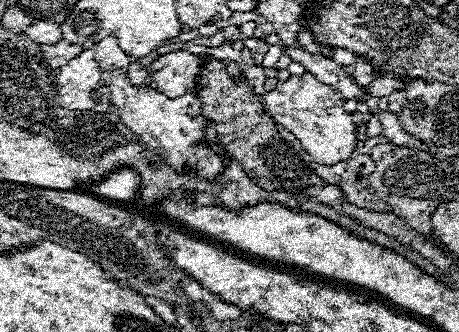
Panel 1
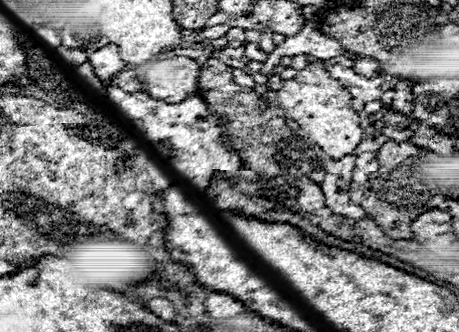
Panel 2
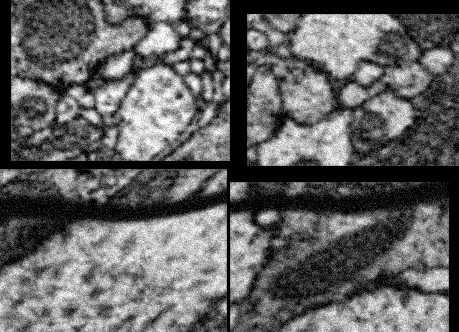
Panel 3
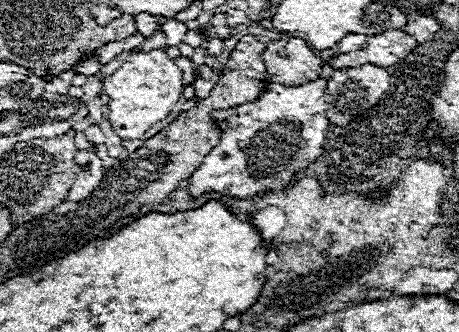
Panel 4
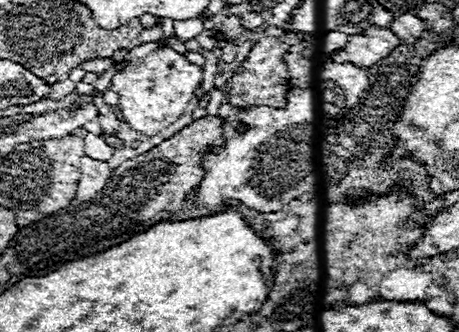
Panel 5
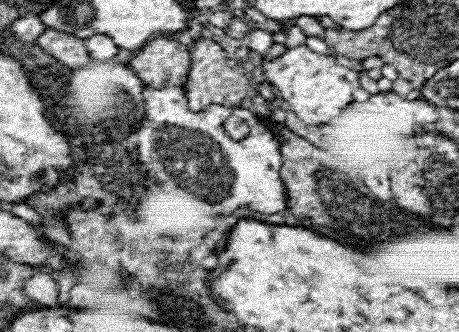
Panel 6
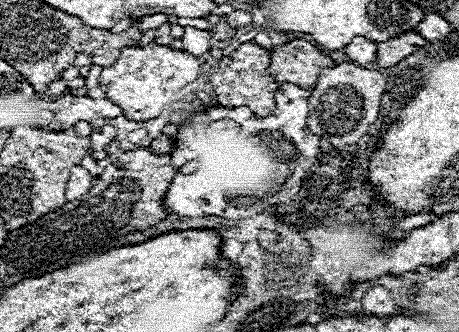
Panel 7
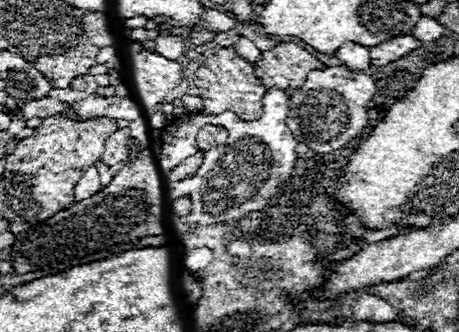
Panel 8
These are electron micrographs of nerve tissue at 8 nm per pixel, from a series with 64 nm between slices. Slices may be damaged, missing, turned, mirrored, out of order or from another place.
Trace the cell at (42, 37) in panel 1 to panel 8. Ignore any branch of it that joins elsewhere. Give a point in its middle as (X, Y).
(428, 30)

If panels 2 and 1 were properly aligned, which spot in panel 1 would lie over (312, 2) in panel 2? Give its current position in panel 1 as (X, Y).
(306, 2)

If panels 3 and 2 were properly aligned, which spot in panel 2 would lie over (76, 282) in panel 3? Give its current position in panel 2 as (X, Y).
(353, 307)

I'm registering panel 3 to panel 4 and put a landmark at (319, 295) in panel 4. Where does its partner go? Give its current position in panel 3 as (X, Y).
(307, 290)

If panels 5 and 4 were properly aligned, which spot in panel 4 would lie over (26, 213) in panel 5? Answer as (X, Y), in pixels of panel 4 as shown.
(18, 212)

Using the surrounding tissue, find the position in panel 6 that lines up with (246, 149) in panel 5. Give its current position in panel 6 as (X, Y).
(230, 148)

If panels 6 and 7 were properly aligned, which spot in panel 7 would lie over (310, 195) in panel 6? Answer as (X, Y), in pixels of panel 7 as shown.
(148, 195)

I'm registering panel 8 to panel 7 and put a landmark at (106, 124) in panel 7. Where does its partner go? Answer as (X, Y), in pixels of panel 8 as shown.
(123, 121)

